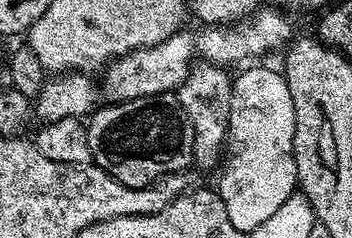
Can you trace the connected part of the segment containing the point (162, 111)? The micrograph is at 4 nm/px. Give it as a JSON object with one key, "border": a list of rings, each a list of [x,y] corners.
{"border":[[[159,93],[149,97],[139,97],[129,101],[118,101],[105,104],[91,114],[87,122],[88,142],[92,152],[92,161],[100,169],[104,169],[118,183],[126,183],[126,187],[137,189],[154,183],[167,173],[185,172],[193,164],[192,148],[194,147],[194,131],[186,111],[180,106],[179,96],[172,93]]]}

